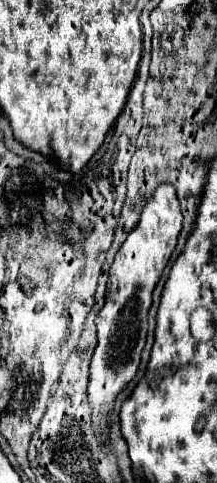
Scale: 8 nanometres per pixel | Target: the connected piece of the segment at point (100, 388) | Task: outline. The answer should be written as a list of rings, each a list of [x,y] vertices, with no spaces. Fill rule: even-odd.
[[[162,184],[156,188],[154,196],[148,198],[138,226],[128,234],[110,268],[106,302],[96,318],[98,346],[92,356],[90,382],[86,388],[88,404],[92,408],[94,438],[100,442],[100,448],[106,454],[114,454],[110,438],[110,410],[114,408],[118,394],[128,386],[128,382],[138,372],[140,352],[146,340],[148,308],[152,304],[152,292],[158,280],[162,278],[164,268],[176,248],[180,230],[182,230],[182,212],[180,202],[176,198],[176,190],[170,184]]]

